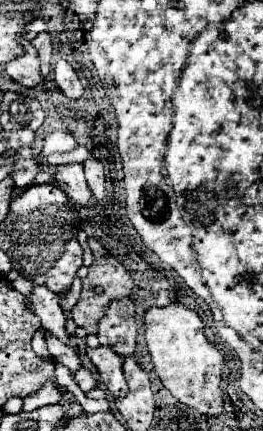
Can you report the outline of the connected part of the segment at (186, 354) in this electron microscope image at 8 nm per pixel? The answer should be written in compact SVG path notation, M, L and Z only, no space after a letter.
M171 303L167 307L149 307L143 315L143 327L145 327L145 341L147 349L155 367L157 377L161 383L171 391L171 395L181 401L183 405L203 413L203 415L221 415L223 413L223 399L219 395L221 391L221 371L223 371L223 355L217 347L213 347L205 333L203 333L203 321L197 315L197 311L185 307L183 303Z

